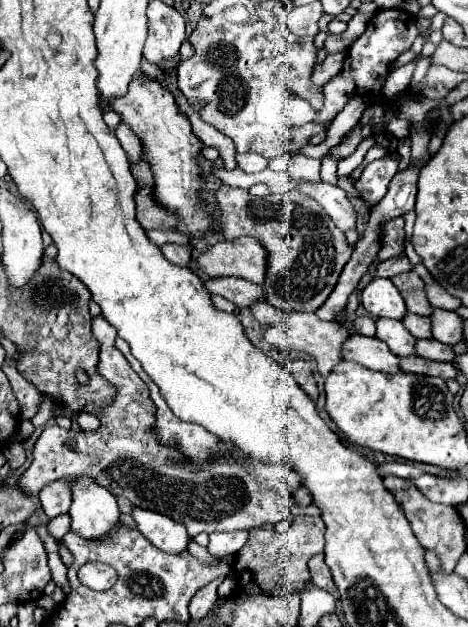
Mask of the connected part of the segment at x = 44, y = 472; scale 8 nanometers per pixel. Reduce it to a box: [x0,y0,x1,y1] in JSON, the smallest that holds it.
[18,315,320,535]

